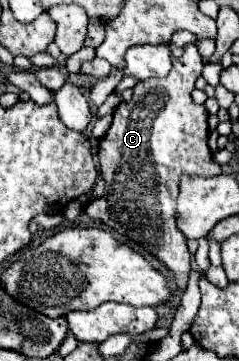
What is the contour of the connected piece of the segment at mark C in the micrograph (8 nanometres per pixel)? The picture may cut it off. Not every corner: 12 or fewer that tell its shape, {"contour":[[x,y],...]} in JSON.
{"contour":[[193,43],[123,101],[85,213],[187,287],[181,177],[215,177]]}

